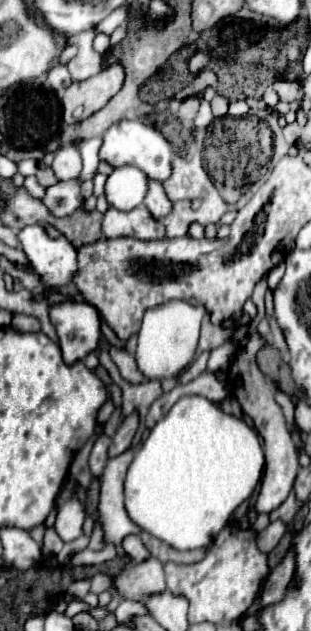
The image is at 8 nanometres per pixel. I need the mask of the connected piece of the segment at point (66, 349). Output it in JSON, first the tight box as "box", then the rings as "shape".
{"box":[48,300,100,364],"shape":[[[74,300],[58,302],[50,306],[48,314],[58,332],[66,364],[74,364],[74,360],[82,360],[98,348],[100,316],[92,304]]]}

